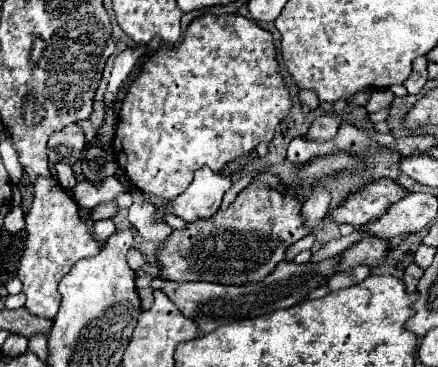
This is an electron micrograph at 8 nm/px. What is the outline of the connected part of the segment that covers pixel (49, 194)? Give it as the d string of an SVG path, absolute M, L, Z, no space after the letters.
M54 174L38 176L34 182L34 202L26 216L26 232L28 240L20 254L20 266L16 276L24 284L26 308L48 320L54 320L60 308L58 284L70 272L70 268L88 256L96 256L100 252L100 244L94 240L90 228L80 218L80 210L76 200L60 188Z

